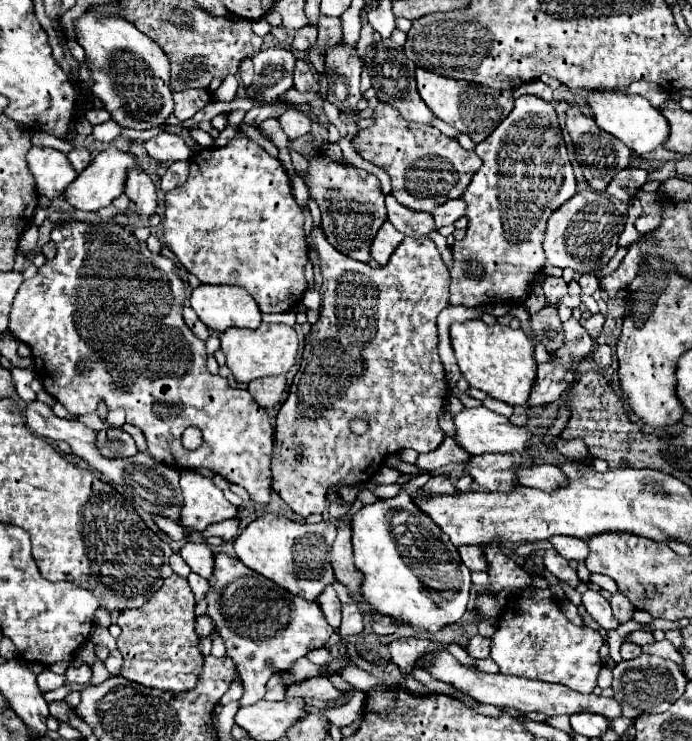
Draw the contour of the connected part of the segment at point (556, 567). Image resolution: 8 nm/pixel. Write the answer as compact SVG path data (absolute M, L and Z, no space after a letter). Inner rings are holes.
M547 549L543 555L543 563L545 567L561 581L565 581L569 587L577 587L581 581L577 577L577 573L569 567L569 561L563 559L555 549Z

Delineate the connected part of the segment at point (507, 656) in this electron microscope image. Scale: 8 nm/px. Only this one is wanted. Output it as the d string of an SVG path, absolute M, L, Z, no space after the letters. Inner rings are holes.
M529 587L529 589L515 591L509 599L509 605L503 607L497 623L497 631L491 637L491 659L495 659L503 675L517 675L517 677L539 679L547 683L559 683L569 689L575 689L577 693L591 693L597 687L597 673L603 667L599 657L601 645L603 641L597 631L573 625L563 615L563 611L555 605L555 599L551 595L539 595L539 589Z

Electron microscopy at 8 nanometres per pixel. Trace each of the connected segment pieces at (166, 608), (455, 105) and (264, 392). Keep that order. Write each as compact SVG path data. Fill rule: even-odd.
M171 575L165 579L163 587L153 593L153 597L141 607L141 609L127 609L121 611L117 625L121 627L121 635L117 639L117 649L123 655L123 669L121 669L121 677L135 681L143 687L153 687L153 689L161 689L161 691L189 691L197 685L197 675L203 669L203 655L197 649L197 635L193 631L195 627L195 597L189 589L187 579L179 577L179 575Z
M425 69L415 71L417 91L425 105L433 111L433 115L451 127L455 127L459 133L465 133L471 137L473 143L481 143L493 129L511 113L513 109L513 93L509 89L491 89L481 83L469 83L469 81L457 81L449 77L441 77L435 73L429 73Z
M285 375L259 377L249 383L249 393L261 407L273 407L279 403L285 391Z

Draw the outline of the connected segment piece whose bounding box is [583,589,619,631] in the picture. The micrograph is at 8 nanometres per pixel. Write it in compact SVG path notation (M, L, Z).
M585 591L583 593L583 607L587 609L587 613L599 623L599 627L611 631L619 627L619 621L613 617L611 613L611 605L609 601L599 593L599 591Z

